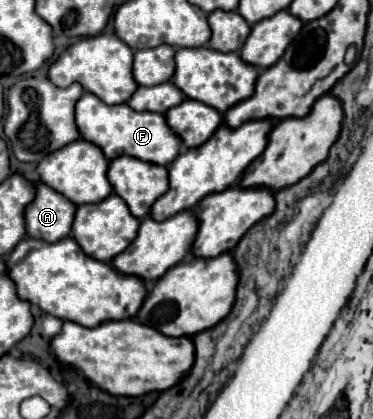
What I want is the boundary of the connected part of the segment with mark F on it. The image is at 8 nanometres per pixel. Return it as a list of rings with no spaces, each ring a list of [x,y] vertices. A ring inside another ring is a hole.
[[[83,93],[75,105],[75,123],[81,137],[93,145],[97,145],[105,157],[117,159],[121,155],[131,155],[147,163],[169,165],[181,151],[181,139],[169,129],[165,117],[161,113],[151,111],[133,111],[127,103],[123,105],[105,105],[97,95]]]

